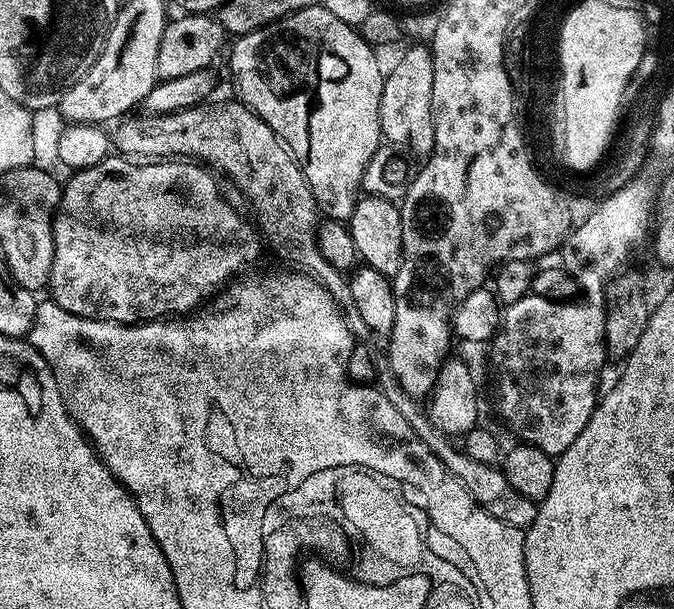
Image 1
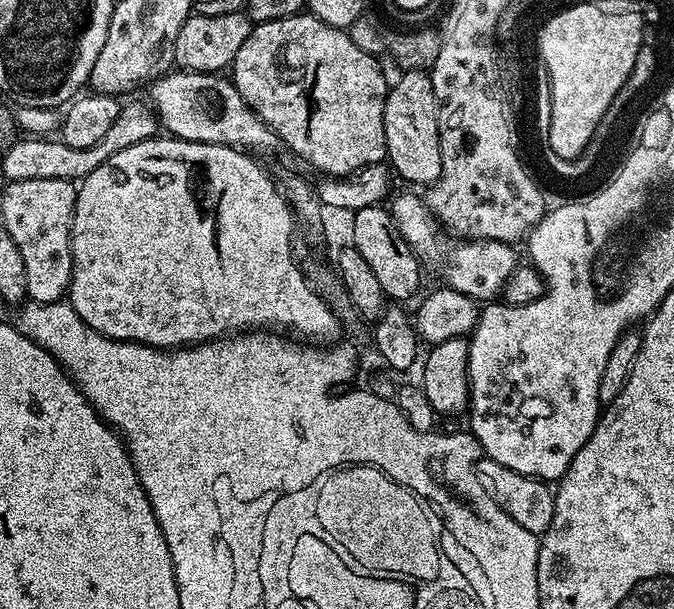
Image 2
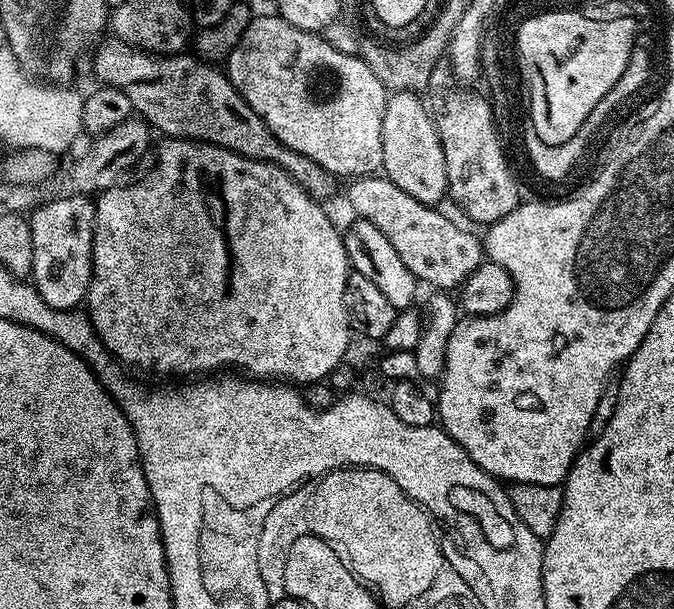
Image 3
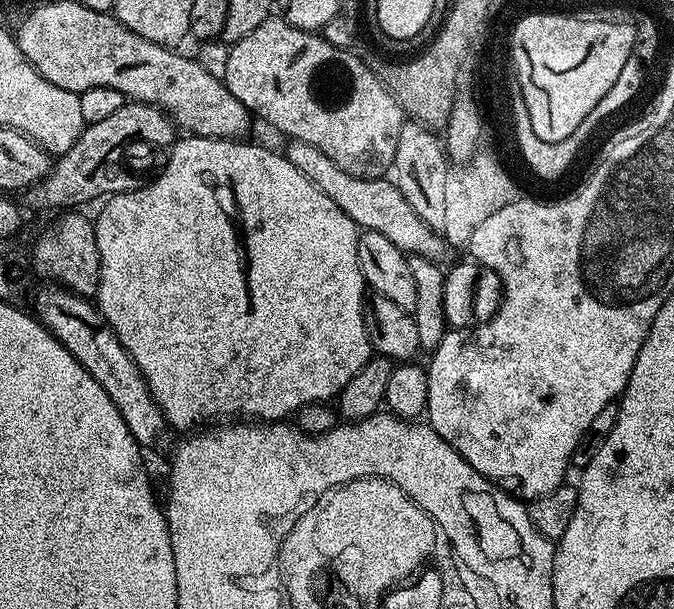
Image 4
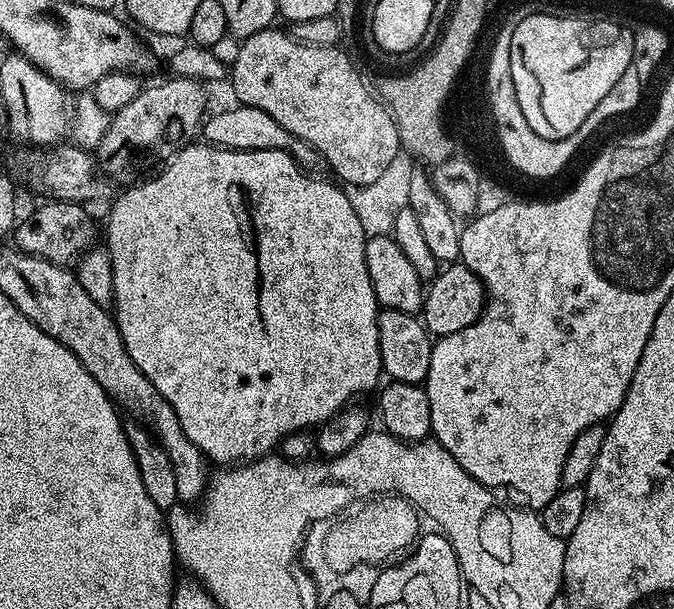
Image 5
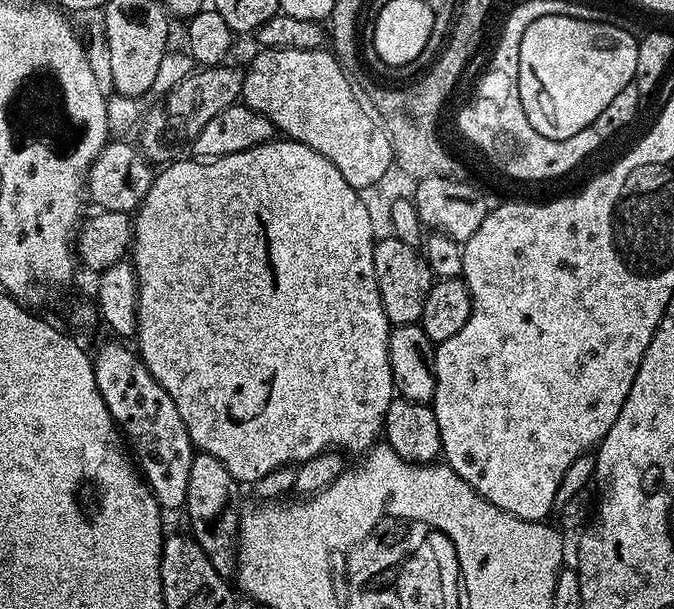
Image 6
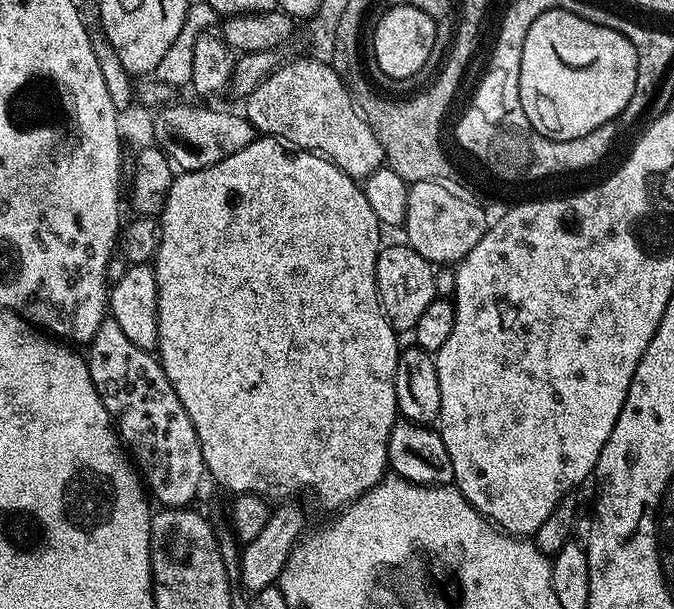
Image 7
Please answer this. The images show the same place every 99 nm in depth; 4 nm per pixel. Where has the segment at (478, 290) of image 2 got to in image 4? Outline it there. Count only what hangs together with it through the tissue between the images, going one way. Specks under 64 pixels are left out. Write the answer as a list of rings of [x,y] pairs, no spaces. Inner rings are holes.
[[[285,139],[283,143],[282,155],[290,162],[290,166],[294,166],[294,170],[299,170],[305,178],[310,178],[310,182],[314,182],[314,186],[318,186],[318,190],[322,190],[322,194],[326,194],[326,198],[330,198],[330,202],[334,202],[334,206],[338,206],[338,210],[342,210],[342,214],[349,216],[361,229],[386,234],[386,238],[390,238],[390,242],[394,242],[394,246],[401,248],[405,254],[425,256],[434,261],[441,259],[440,255],[443,254],[444,248],[446,249],[444,236],[439,231],[431,229],[411,209],[410,204],[403,197],[402,190],[391,179],[363,180],[354,174],[346,174],[346,170],[342,170],[342,166],[330,162],[330,158],[326,158],[326,154],[322,154],[322,150],[318,150],[318,146],[310,146],[310,142]]]

